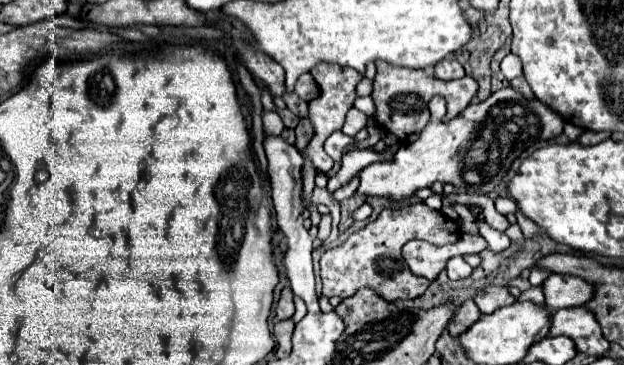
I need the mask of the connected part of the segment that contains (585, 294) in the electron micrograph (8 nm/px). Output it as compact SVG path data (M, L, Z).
M554 273L544 281L542 287L546 295L546 307L552 311L564 307L582 307L594 297L594 285L574 275Z

